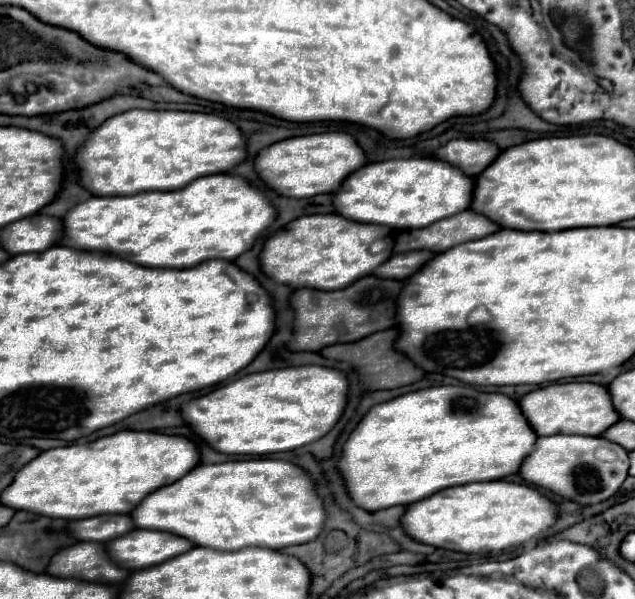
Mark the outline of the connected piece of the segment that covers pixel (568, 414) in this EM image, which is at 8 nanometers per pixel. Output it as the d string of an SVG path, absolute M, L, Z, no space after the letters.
M553 383L535 389L519 399L519 409L523 409L523 415L527 417L527 421L531 421L531 427L539 437L551 433L599 435L603 433L603 429L619 421L615 409L611 407L607 389L595 383Z

